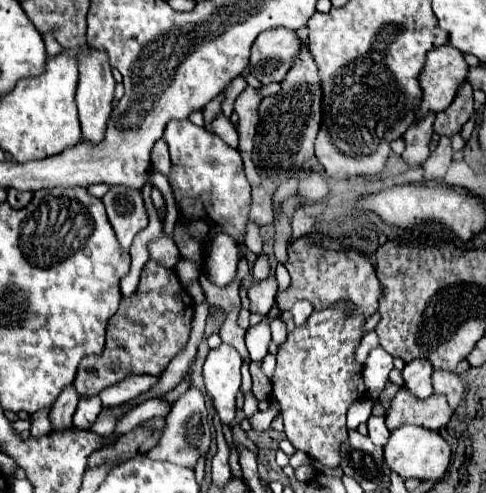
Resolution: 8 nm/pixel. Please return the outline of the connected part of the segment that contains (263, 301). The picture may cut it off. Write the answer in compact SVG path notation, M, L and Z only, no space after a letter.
M275 276L253 282L247 294L249 294L249 300L251 300L251 312L267 314L271 310L271 306L275 304L275 294L277 294Z

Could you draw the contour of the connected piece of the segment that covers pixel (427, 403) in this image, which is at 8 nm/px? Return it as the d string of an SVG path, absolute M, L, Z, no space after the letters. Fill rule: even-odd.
M401 388L385 410L385 424L389 430L395 430L403 424L413 424L437 432L449 422L451 414L453 410L447 406L445 396L433 394L425 400L417 400L405 388Z

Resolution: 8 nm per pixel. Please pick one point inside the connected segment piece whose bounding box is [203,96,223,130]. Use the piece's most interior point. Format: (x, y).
(213, 108)

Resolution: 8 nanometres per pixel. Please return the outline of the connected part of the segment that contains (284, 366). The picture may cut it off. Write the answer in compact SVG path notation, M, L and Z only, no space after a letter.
M343 304L333 308L317 310L311 314L309 322L301 328L295 328L285 344L277 352L277 366L273 372L273 398L281 404L281 418L285 422L285 436L287 440L301 452L309 454L313 460L321 462L323 466L339 466L341 454L339 446L347 440L347 426L345 426L345 412L347 408L365 396L365 384L361 378L361 366L353 360L355 348L363 336L363 316L345 316Z

